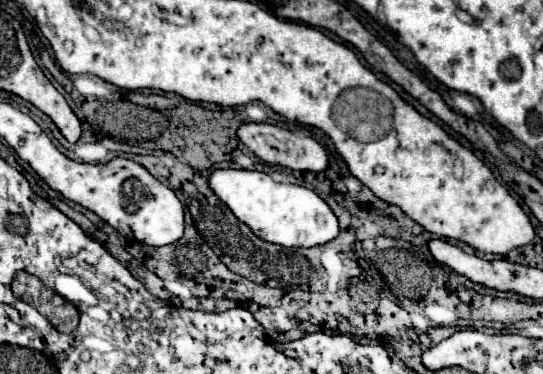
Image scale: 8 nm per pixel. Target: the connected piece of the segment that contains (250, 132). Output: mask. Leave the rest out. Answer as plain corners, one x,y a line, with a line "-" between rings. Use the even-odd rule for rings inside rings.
244,123
238,127
236,133
238,133
238,139
252,153
256,153
264,163
276,163
276,165
282,165
282,167
298,172
320,172
328,166
326,151
311,136
297,131
280,129
280,127
268,125
268,123

